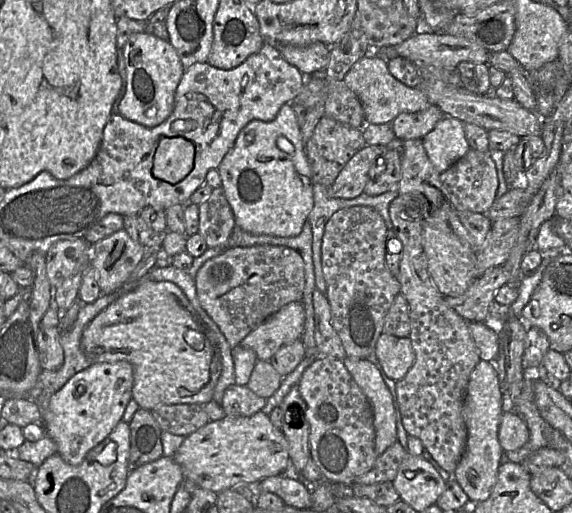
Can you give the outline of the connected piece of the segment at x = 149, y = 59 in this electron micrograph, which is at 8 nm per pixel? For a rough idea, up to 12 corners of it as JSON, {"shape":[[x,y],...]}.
{"shape":[[130,35],[119,113],[146,127],[173,111],[185,71],[169,41]]}

